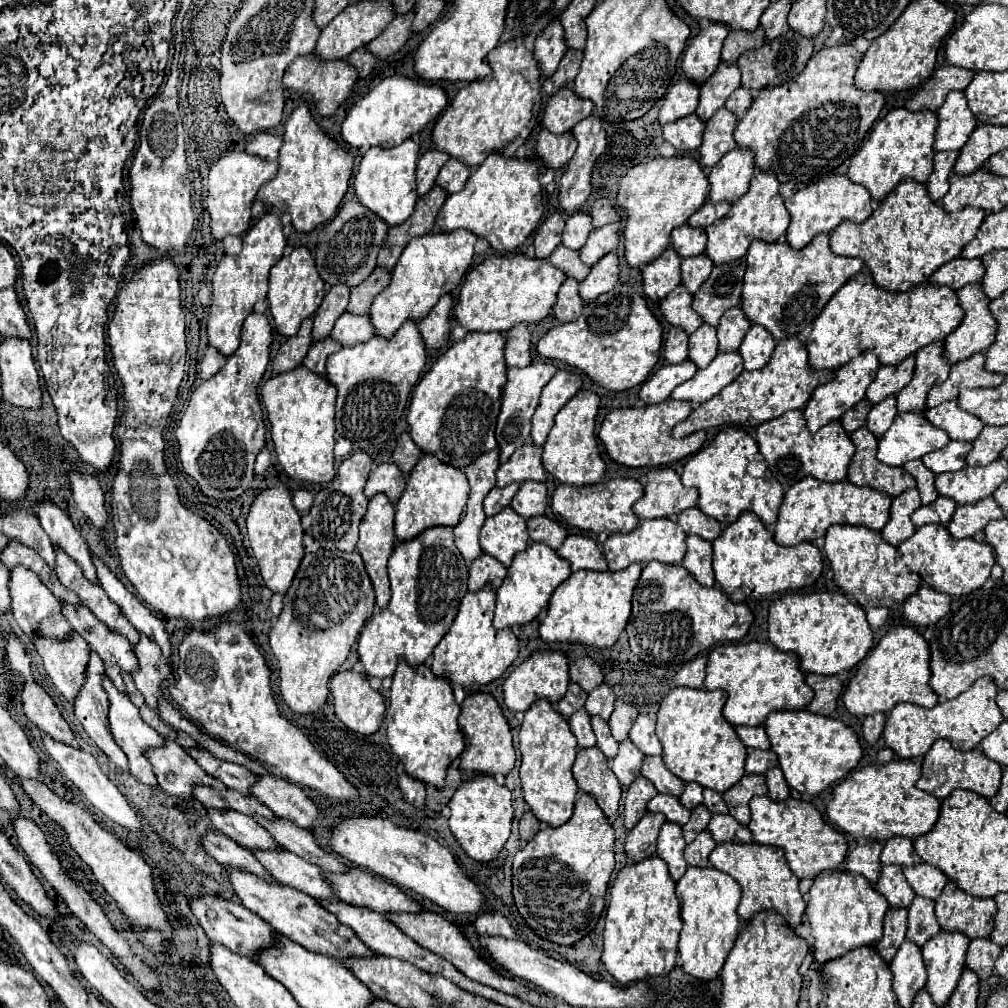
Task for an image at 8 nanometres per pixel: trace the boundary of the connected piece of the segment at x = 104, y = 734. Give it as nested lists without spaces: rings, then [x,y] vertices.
[[[91,650],[91,668],[87,668],[87,684],[83,684],[83,692],[79,692],[79,700],[75,700],[75,716],[83,724],[89,738],[109,756],[109,760],[123,772],[129,772],[129,760],[123,750],[115,744],[109,724],[109,698],[103,690],[105,668],[99,656]]]

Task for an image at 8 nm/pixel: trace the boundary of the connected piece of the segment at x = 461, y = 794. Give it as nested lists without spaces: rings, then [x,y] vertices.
[[[467,774],[461,786],[449,800],[451,816],[449,828],[455,834],[457,842],[463,846],[467,856],[479,862],[489,862],[497,858],[503,844],[511,834],[513,806],[511,806],[511,790],[505,784],[499,784],[495,776],[489,774]]]

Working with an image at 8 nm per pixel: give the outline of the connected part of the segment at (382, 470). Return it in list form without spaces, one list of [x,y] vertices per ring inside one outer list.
[[[383,462],[369,474],[369,480],[365,486],[365,496],[373,498],[375,494],[383,492],[395,504],[399,500],[399,496],[403,494],[405,484],[407,484],[407,480],[405,480],[403,472],[399,470],[399,466],[395,462]]]

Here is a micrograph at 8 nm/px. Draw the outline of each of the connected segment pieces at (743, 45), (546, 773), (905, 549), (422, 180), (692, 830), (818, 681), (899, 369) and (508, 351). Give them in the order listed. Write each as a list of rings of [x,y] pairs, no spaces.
[[[759,26],[757,30],[749,32],[749,30],[739,30],[733,28],[729,32],[729,36],[725,38],[725,46],[721,52],[721,58],[727,62],[735,62],[747,48],[757,48],[759,44],[765,42],[765,32],[763,26]]]
[[[545,698],[535,700],[525,712],[519,730],[519,752],[521,752],[519,774],[525,802],[541,822],[549,826],[565,824],[573,814],[573,804],[579,790],[571,772],[577,754],[577,738],[571,732],[567,718],[563,718]]]
[[[925,524],[915,534],[897,546],[899,562],[909,570],[917,572],[931,588],[951,596],[961,596],[981,588],[995,564],[995,552],[987,542],[975,542],[973,538],[953,538],[943,524]]]
[[[429,148],[421,158],[419,158],[419,164],[417,164],[417,194],[423,196],[427,194],[433,184],[435,184],[435,178],[441,170],[441,166],[449,160],[451,156],[437,150],[437,148]]]
[[[699,804],[691,810],[691,818],[689,822],[683,826],[683,836],[685,836],[685,842],[691,842],[699,832],[703,832],[709,824],[709,818],[711,818],[711,812],[707,810],[705,804]]]
[[[807,674],[807,684],[815,692],[815,698],[807,706],[809,712],[829,716],[835,710],[837,700],[839,700],[841,690],[843,690],[843,684],[839,682],[839,678],[837,676],[813,676],[813,674]]]
[[[915,354],[907,356],[905,360],[901,360],[895,366],[881,366],[877,370],[875,380],[867,388],[867,400],[871,404],[877,404],[887,396],[897,394],[903,386],[909,384],[913,370],[915,370]]]
[[[517,324],[511,328],[507,334],[507,344],[505,344],[505,362],[507,366],[527,366],[531,362],[531,330],[529,326]]]

